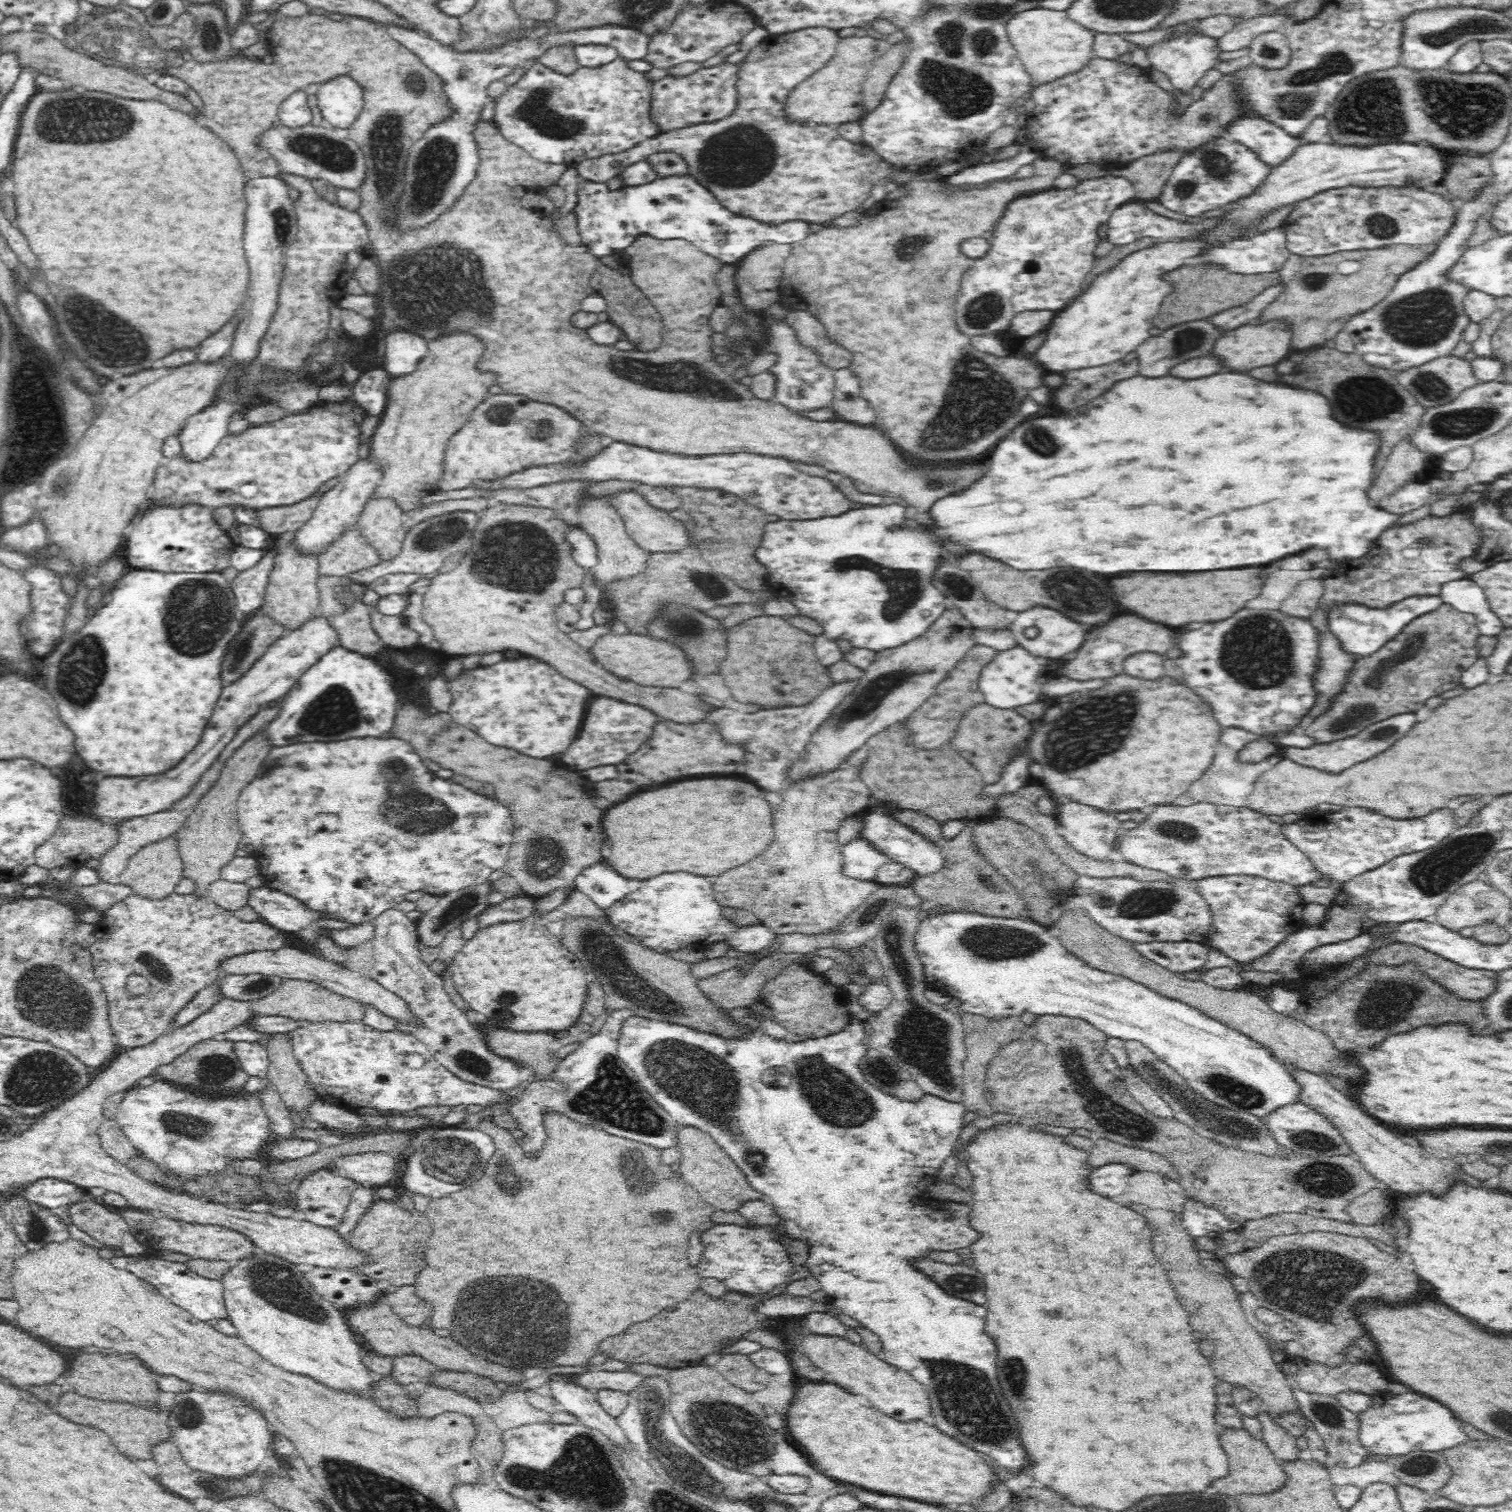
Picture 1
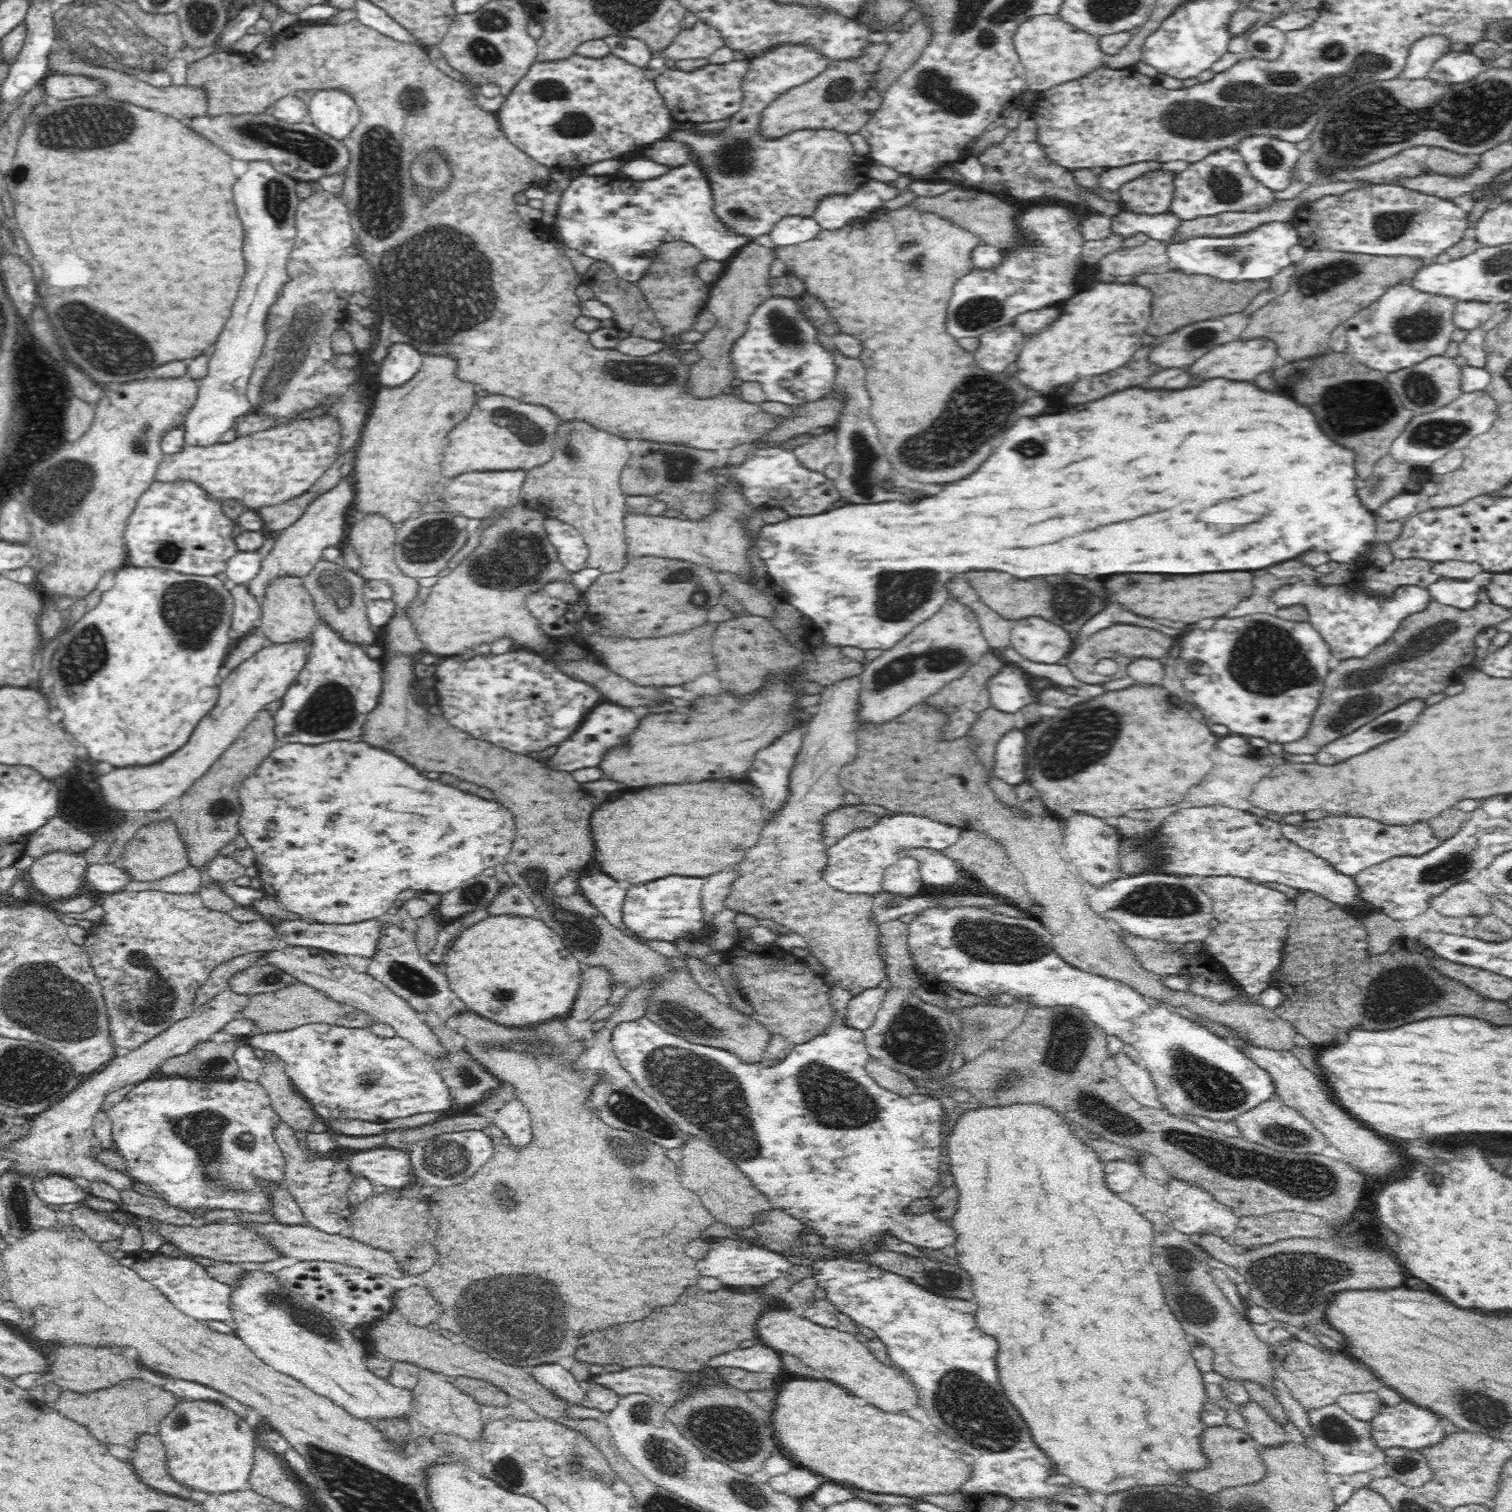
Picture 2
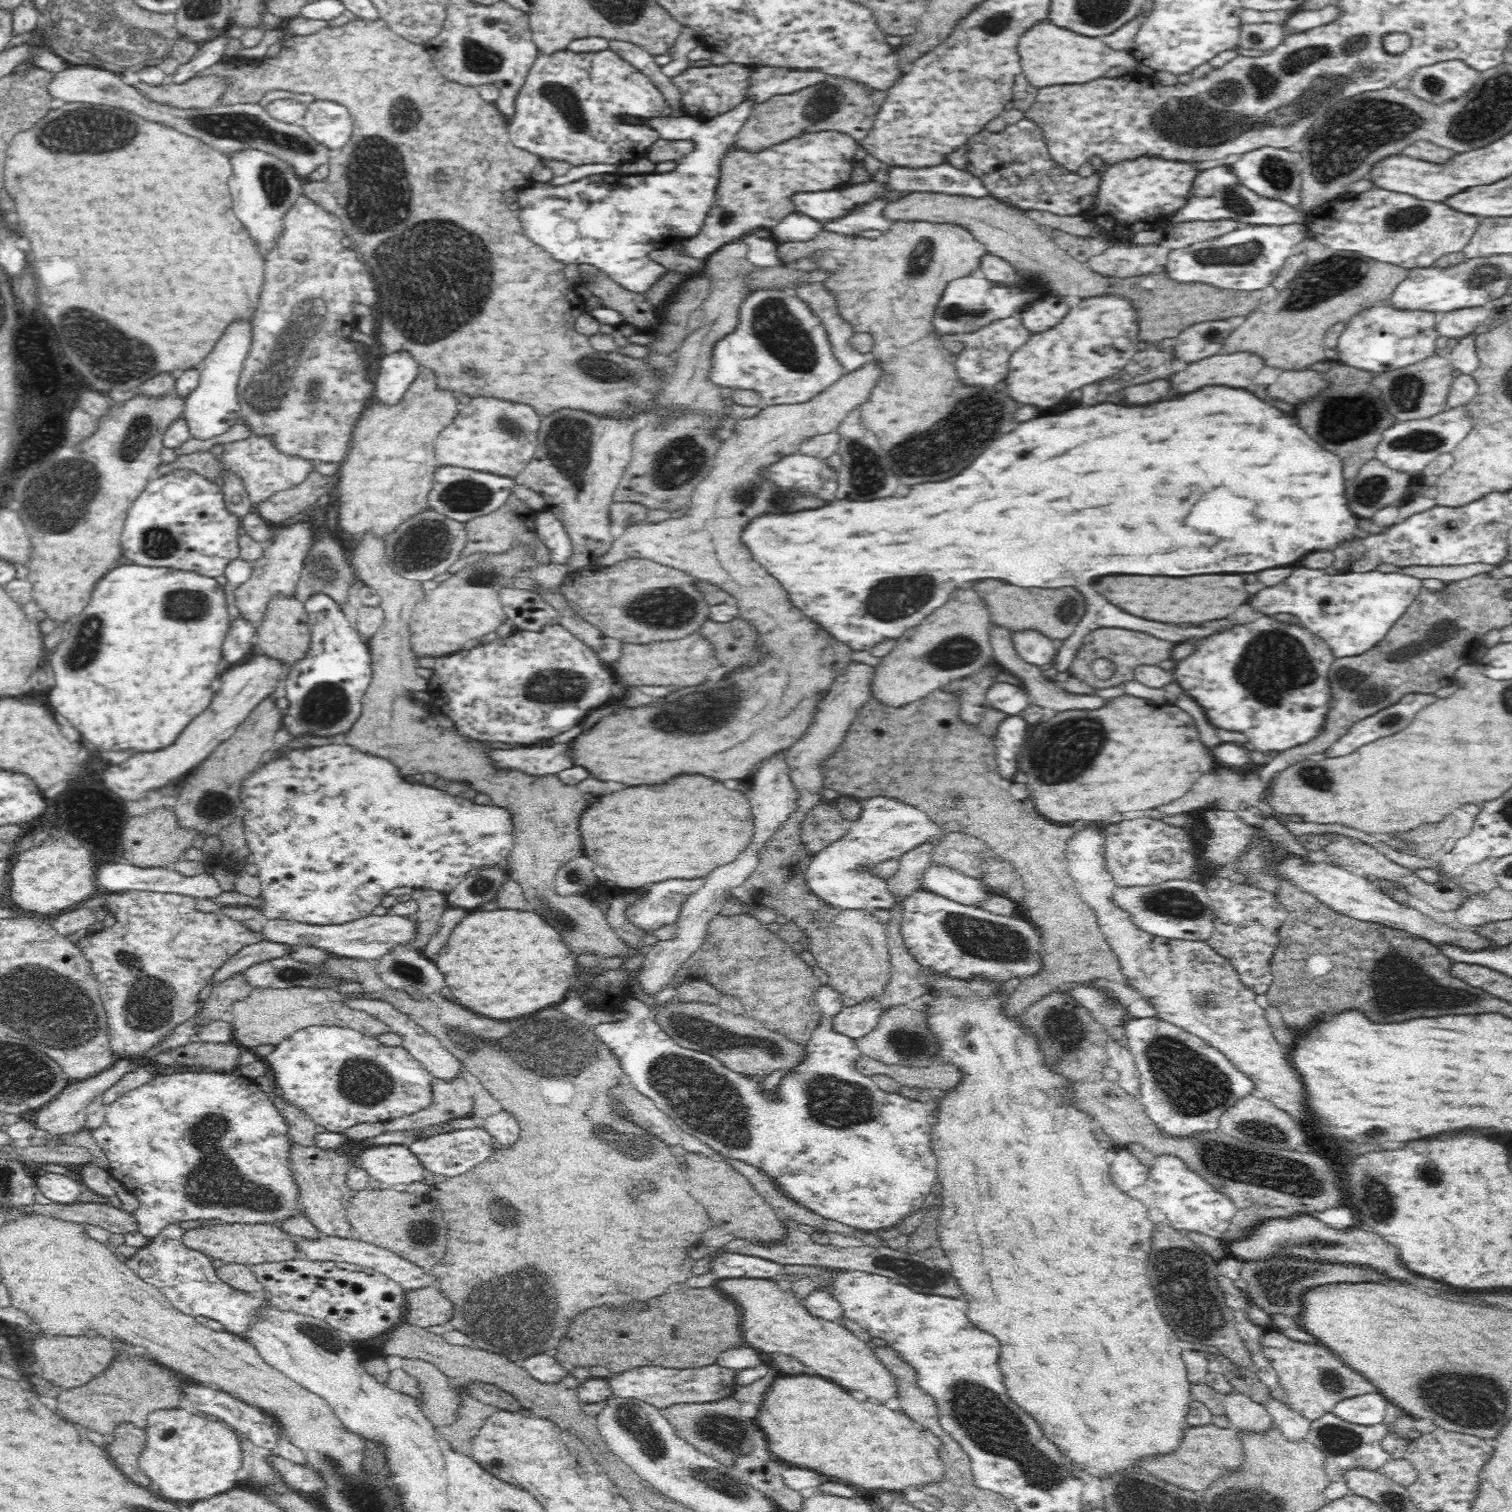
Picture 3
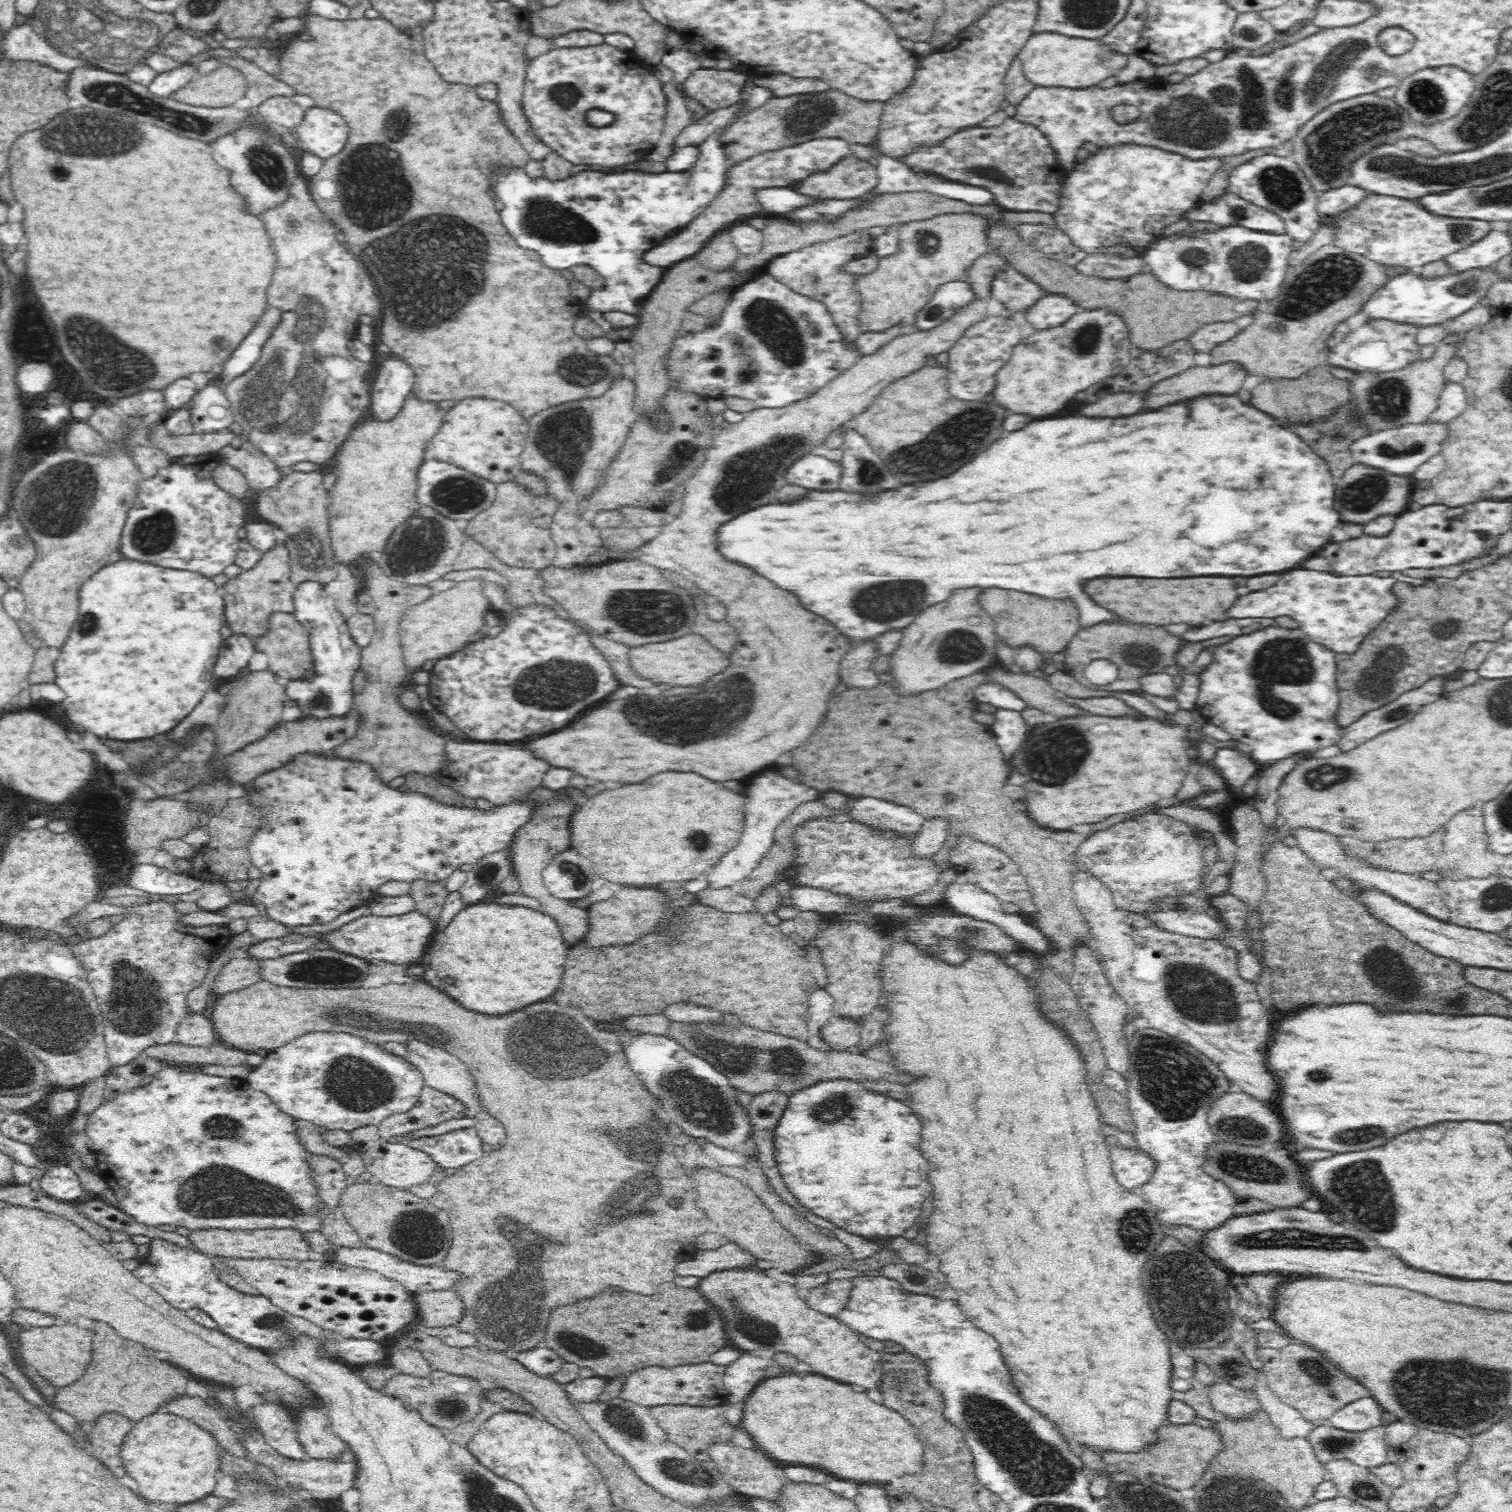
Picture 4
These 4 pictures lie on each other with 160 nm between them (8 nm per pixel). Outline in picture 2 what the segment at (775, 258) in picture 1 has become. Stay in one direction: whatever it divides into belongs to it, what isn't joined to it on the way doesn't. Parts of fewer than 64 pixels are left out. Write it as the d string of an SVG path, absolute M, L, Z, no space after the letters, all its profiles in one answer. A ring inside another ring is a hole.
M753 241L742 246L732 258L724 262L724 272L712 283L707 290L707 299L704 308L712 316L716 316L716 324L711 330L703 332L702 340L694 344L696 354L700 360L689 365L688 380L685 382L684 392L696 398L716 398L728 388L734 380L729 360L729 350L734 341L746 330L749 316L766 298L774 296L765 286L766 279L770 278L770 264L776 258L775 250L759 246Z

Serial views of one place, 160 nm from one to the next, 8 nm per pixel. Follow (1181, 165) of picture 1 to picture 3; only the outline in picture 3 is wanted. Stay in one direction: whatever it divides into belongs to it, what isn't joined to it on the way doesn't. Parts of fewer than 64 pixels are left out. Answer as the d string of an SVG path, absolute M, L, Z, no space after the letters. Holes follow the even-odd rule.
M1216 166L1204 170L1204 174L1198 174L1198 186L1194 190L1194 198L1182 210L1174 213L1169 223L1212 221L1212 220L1235 220L1244 225L1252 226L1284 226L1302 222L1306 213L1295 210L1279 200L1268 200L1256 194L1250 194L1251 190L1242 190L1238 177L1230 167Z

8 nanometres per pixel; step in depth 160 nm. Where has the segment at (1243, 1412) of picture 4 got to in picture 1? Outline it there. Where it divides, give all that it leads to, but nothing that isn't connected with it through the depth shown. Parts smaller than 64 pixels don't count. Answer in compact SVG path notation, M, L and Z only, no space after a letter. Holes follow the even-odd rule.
M1260 1411L1255 1417L1262 1425L1259 1433L1261 1439L1278 1460L1290 1460L1298 1457L1301 1450L1296 1445L1296 1438L1283 1429L1281 1423L1275 1422L1264 1411Z

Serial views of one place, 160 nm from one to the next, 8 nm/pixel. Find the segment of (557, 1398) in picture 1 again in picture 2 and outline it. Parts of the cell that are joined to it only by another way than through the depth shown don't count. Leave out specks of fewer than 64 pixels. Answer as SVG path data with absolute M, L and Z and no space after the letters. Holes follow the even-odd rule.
M558 1363L533 1366L532 1376L552 1393L566 1399L570 1404L585 1404L584 1385L580 1385L574 1375Z

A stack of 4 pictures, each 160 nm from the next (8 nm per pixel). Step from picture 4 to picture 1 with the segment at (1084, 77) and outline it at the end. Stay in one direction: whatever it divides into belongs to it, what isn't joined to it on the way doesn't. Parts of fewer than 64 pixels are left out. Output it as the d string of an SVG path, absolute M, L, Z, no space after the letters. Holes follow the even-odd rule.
M1045 8L1022 11L1008 19L1006 28L1010 43L1017 50L1019 59L1029 74L1032 89L1074 74L1094 59L1095 33L1070 20L1066 11Z

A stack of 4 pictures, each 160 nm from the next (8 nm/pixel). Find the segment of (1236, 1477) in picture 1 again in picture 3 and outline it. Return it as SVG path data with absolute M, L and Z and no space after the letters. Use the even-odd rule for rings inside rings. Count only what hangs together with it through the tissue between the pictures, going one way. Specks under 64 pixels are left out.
M1214 1424L1184 1428L1181 1442L1173 1451L1140 1458L1136 1466L1142 1468L1144 1473L1160 1478L1168 1484L1187 1491L1200 1492L1214 1480L1218 1480L1222 1474L1232 1472L1242 1462L1243 1450L1237 1434L1238 1430L1233 1427L1222 1428Z

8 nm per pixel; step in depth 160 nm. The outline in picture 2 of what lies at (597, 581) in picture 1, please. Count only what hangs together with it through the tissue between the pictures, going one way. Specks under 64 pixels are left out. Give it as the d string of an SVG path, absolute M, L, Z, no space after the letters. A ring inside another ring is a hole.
M584 420L560 422L554 427L551 438L551 457L549 461L525 471L520 491L520 502L529 509L562 520L579 531L586 543L586 566L597 568L601 572L617 571L621 569L628 558L625 556L625 496L620 490L620 474L632 456L628 448L628 439L616 434L610 434L602 429L590 426Z

